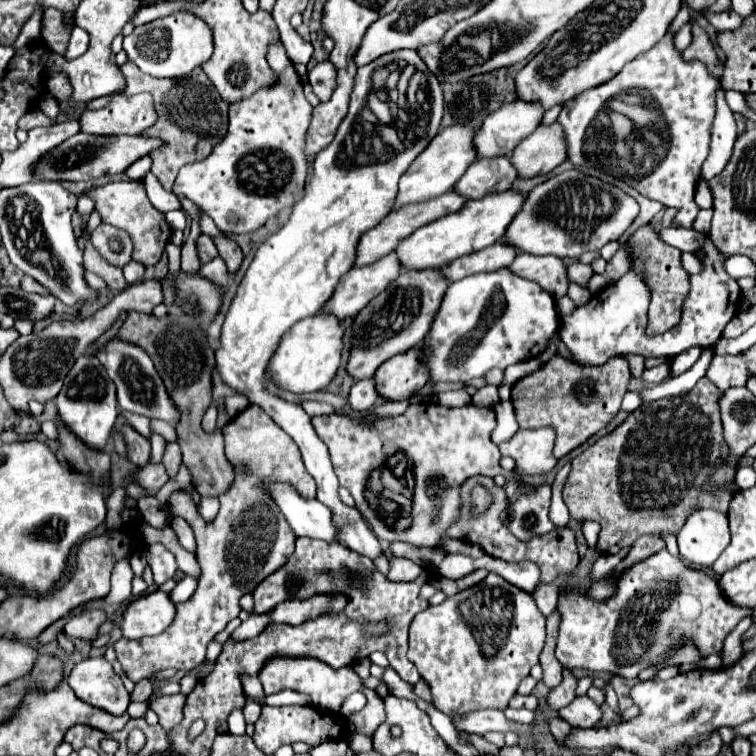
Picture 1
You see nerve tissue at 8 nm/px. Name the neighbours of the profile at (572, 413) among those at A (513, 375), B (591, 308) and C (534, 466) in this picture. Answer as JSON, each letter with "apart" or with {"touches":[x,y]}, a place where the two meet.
{"A":{"touches":[527,374]},"B":{"touches":[594,365]},"C":{"touches":[554,439]}}

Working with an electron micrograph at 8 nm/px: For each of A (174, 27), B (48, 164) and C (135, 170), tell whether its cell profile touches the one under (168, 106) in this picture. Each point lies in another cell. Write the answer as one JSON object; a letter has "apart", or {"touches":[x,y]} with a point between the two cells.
{"A":{"touches":[161,77]},"B":{"touches":[152,138]},"C":{"touches":[151,162]}}

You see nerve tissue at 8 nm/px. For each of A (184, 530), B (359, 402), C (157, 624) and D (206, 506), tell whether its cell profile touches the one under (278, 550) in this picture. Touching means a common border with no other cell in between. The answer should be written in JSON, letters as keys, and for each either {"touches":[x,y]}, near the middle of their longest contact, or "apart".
{"A":{"touches":[190,528]},"B":"apart","C":{"touches":[157,634]},"D":{"touches":[205,518]}}

